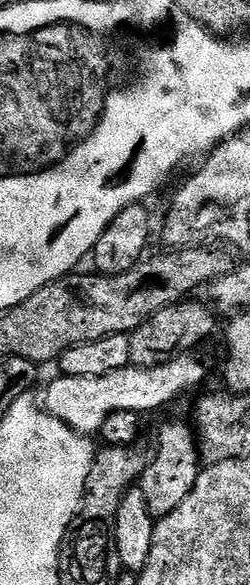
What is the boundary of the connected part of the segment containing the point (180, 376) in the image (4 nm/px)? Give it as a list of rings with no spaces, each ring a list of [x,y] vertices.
[[[174,355],[166,363],[149,369],[129,367],[110,371],[110,375],[101,377],[57,376],[57,381],[50,382],[44,393],[43,408],[67,423],[71,429],[77,429],[85,435],[99,434],[102,423],[106,423],[114,411],[134,411],[147,415],[175,397],[190,392],[204,377],[203,363],[192,356],[196,355]]]

